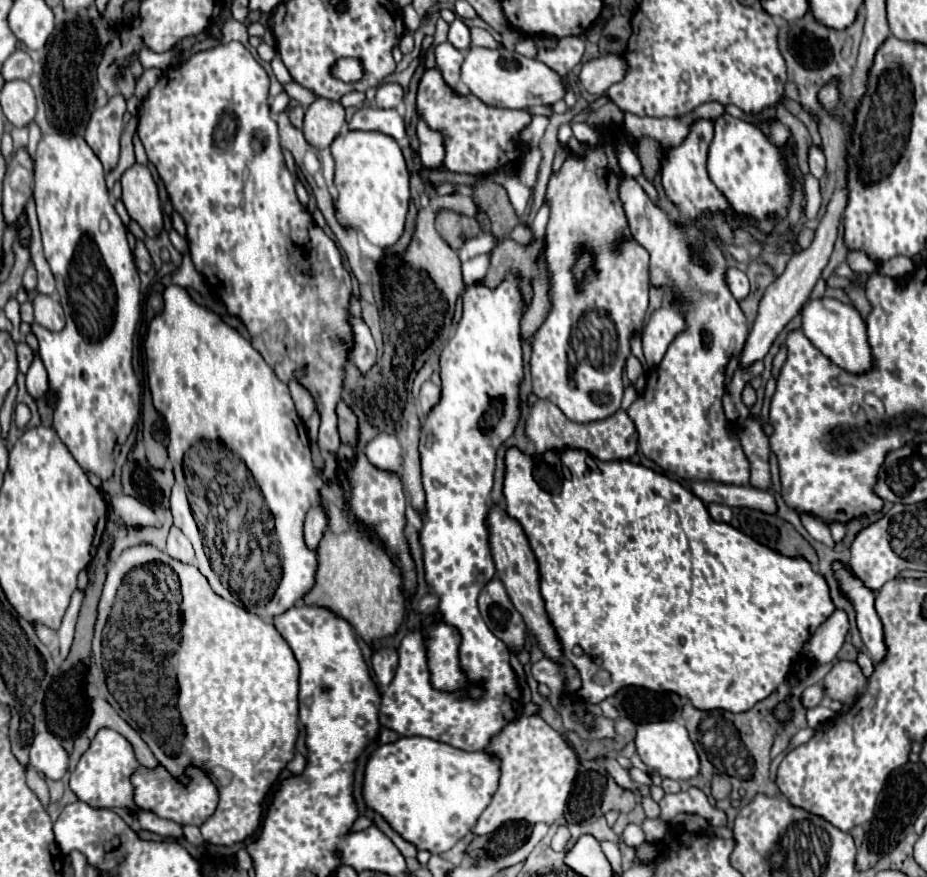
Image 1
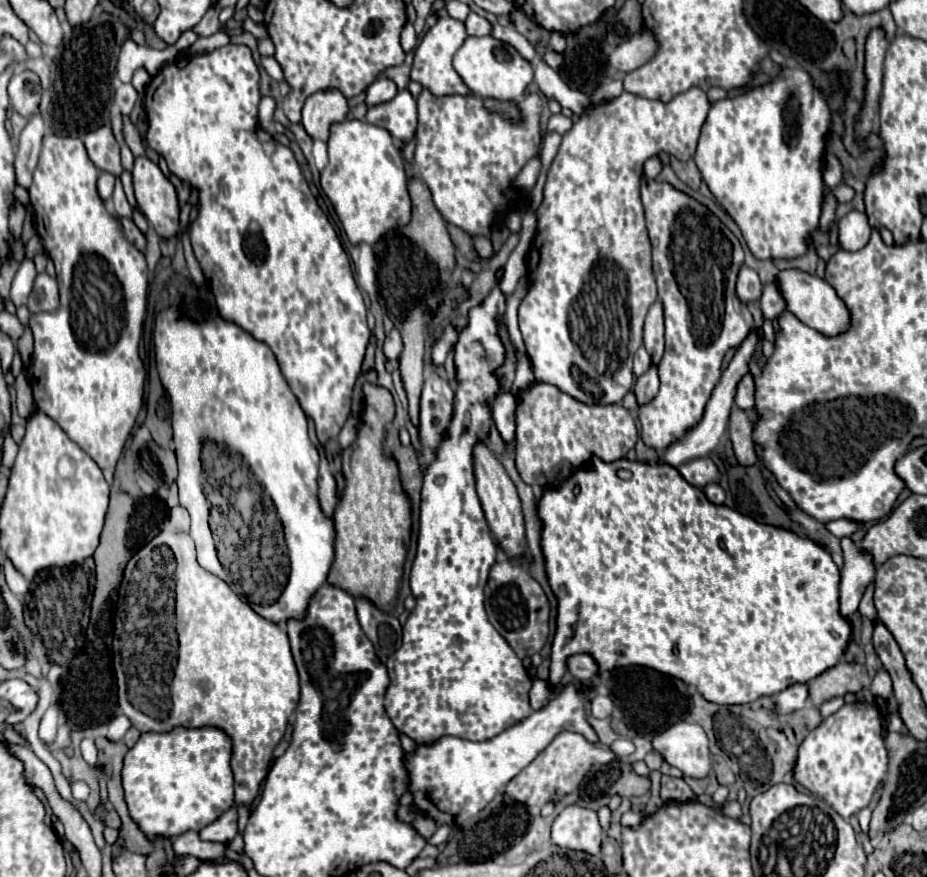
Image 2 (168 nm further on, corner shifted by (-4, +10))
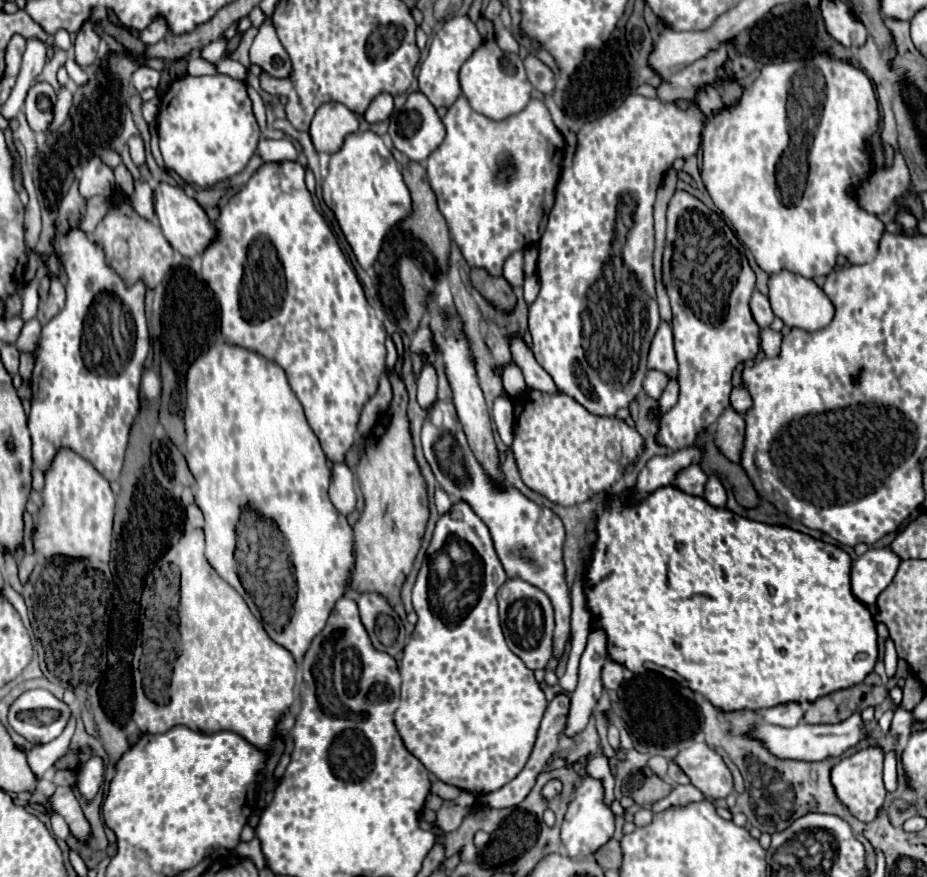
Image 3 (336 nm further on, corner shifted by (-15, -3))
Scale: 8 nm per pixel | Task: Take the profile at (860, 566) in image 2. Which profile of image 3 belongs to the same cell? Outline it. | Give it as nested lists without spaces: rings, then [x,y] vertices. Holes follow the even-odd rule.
[[[870,548],[852,564],[852,592],[866,606],[874,606],[878,594],[892,582],[900,558],[892,548]]]

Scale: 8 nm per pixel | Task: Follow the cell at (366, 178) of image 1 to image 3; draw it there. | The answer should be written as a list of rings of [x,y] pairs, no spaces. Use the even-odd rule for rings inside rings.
[[[374,132],[348,134],[344,146],[330,156],[328,176],[322,182],[322,198],[334,212],[342,234],[346,236],[358,264],[368,270],[380,254],[388,228],[408,216],[412,200],[400,176],[400,168],[386,148],[384,140]]]

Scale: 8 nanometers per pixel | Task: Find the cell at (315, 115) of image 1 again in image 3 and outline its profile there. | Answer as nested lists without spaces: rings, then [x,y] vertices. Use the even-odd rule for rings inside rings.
[[[338,102],[320,106],[310,124],[310,138],[316,152],[338,152],[344,138],[352,132],[358,132],[358,116]]]

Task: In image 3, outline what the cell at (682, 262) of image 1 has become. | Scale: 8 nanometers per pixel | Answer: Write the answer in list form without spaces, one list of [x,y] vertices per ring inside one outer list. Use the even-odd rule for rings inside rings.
[[[676,190],[666,210],[666,222],[668,228],[666,228],[666,248],[662,260],[662,282],[670,296],[674,314],[672,330],[674,330],[676,356],[680,362],[680,374],[678,374],[680,398],[678,404],[672,406],[662,416],[658,442],[668,446],[670,450],[680,450],[692,446],[698,432],[708,428],[708,424],[714,424],[716,416],[720,416],[720,412],[730,406],[732,372],[736,364],[746,362],[748,358],[756,358],[760,350],[760,328],[754,322],[748,308],[756,276],[748,266],[744,246],[738,242],[736,234],[730,230],[726,220],[718,212],[702,204],[696,196],[684,190]]]

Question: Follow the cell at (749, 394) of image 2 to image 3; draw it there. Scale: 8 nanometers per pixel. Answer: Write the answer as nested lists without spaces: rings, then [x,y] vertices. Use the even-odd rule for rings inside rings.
[[[738,386],[732,390],[732,396],[730,396],[730,406],[738,412],[738,414],[744,414],[750,406],[752,406],[752,398],[748,396],[748,390]]]

